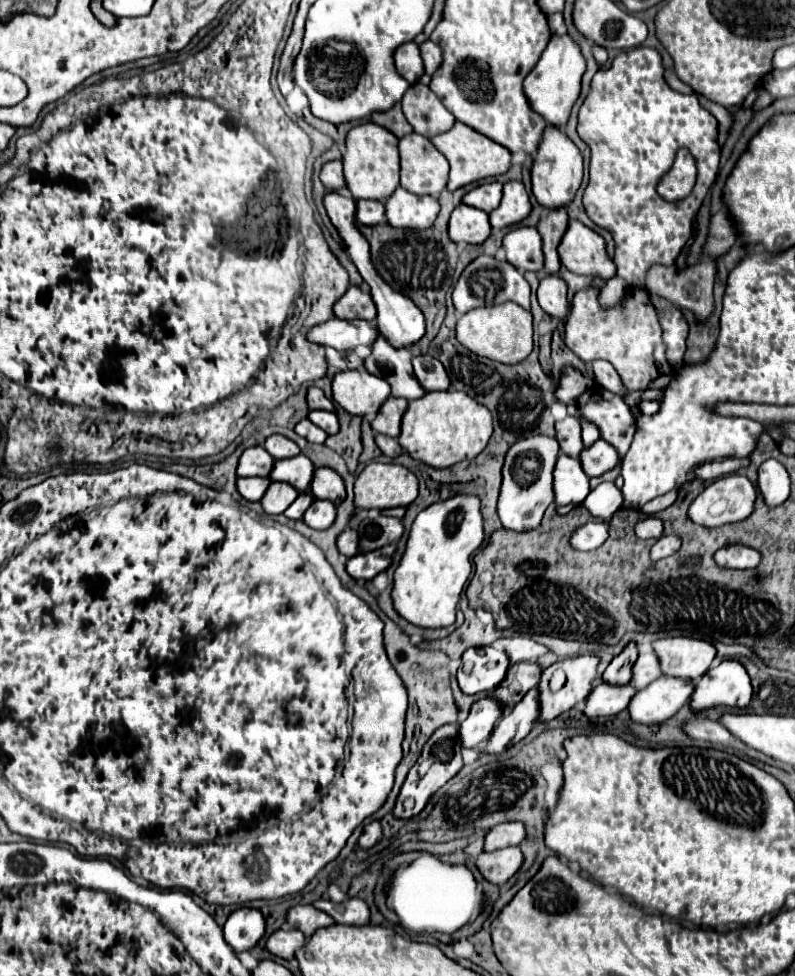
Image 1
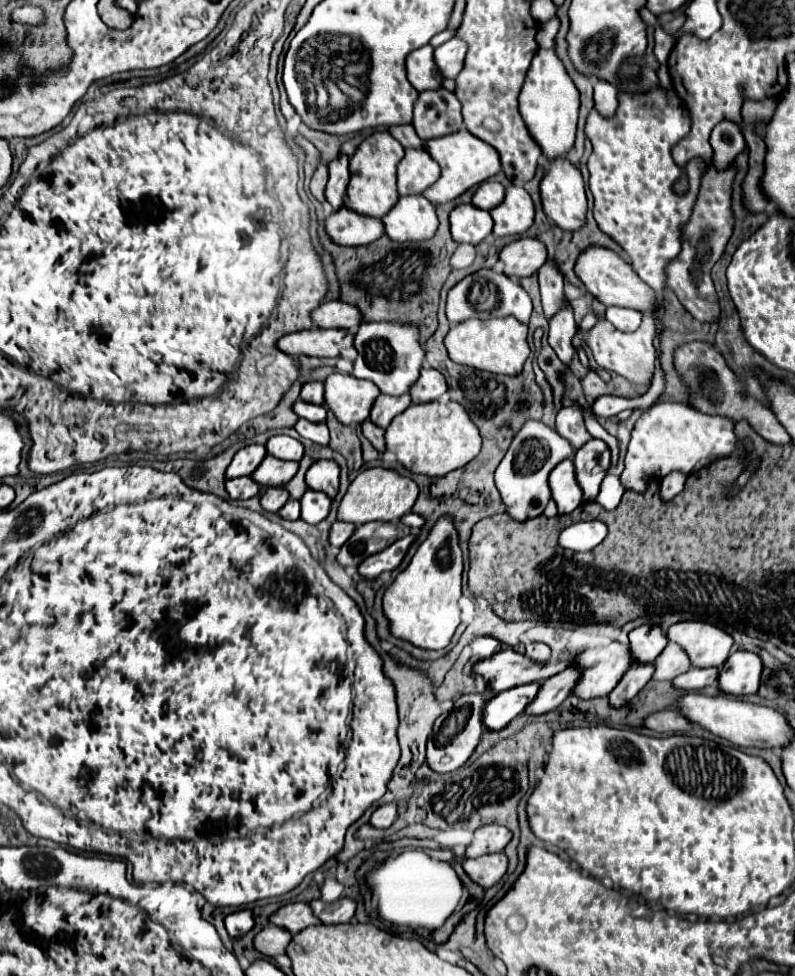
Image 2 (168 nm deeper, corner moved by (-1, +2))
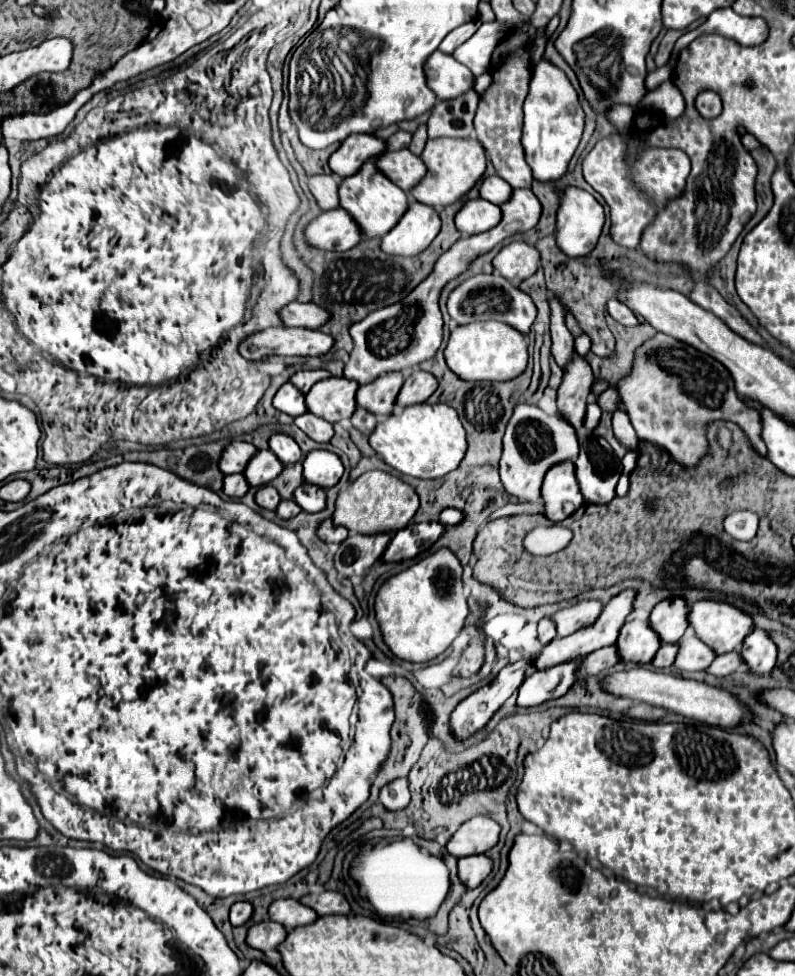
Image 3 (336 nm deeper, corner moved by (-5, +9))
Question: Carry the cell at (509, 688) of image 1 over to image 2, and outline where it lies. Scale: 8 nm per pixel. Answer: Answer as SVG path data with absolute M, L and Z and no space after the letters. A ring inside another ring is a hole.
M529 643L527 645L527 651L525 651L525 655L527 657L533 657L533 661L547 661L549 657L551 657L551 649L549 649L549 645L545 645L545 643Z

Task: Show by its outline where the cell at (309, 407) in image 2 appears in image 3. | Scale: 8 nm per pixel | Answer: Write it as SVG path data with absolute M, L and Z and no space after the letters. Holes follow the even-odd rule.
M291 382L283 384L273 400L273 406L289 416L301 416L307 412L307 406L305 406L305 394L301 394L301 390L297 390Z

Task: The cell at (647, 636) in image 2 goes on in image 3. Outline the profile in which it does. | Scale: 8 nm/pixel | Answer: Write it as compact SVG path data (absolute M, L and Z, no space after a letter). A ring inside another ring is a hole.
M681 598L663 600L653 608L649 624L653 626L653 630L657 630L661 642L673 644L679 642L679 638L687 630L687 612L689 608Z

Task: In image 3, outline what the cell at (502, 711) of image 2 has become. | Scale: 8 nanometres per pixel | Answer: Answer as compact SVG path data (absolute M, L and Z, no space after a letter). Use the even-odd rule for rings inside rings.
M563 662L547 670L535 670L517 690L517 706L531 708L563 696L575 682L577 664Z

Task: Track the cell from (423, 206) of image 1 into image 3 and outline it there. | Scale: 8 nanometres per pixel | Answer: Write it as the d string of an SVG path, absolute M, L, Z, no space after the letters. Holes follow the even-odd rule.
M413 200L401 222L383 236L381 248L395 256L415 256L423 252L441 230L441 218L435 208Z

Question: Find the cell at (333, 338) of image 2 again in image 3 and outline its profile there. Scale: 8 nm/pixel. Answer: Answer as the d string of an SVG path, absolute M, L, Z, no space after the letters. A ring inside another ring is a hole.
M277 326L263 332L255 332L245 338L239 352L249 360L259 360L263 356L323 356L333 348L333 336L321 330L309 328L289 328Z

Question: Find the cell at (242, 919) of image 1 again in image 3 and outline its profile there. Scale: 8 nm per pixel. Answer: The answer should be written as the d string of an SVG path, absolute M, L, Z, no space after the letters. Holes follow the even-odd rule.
M235 902L231 906L231 924L233 926L243 926L253 914L253 904L251 902Z

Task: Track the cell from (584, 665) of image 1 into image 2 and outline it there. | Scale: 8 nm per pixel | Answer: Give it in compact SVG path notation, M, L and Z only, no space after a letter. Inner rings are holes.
M613 641L607 647L593 647L583 651L577 667L585 669L585 673L577 683L577 689L573 689L573 695L581 699L609 695L621 677L631 669L631 665L635 665L635 659L627 643Z

